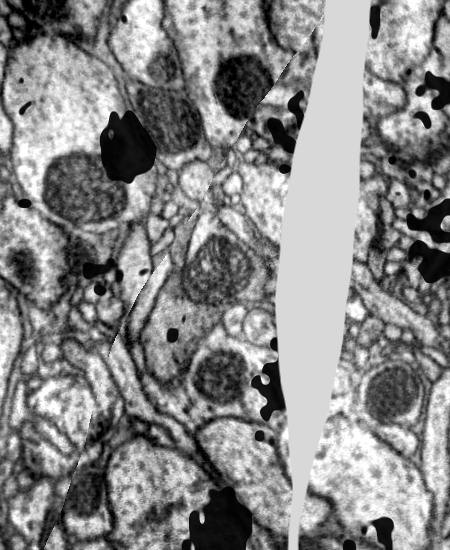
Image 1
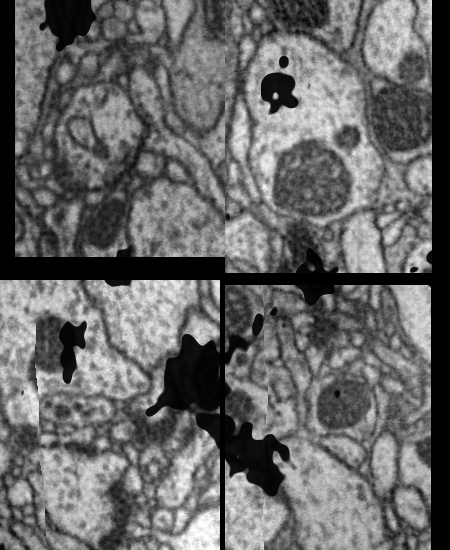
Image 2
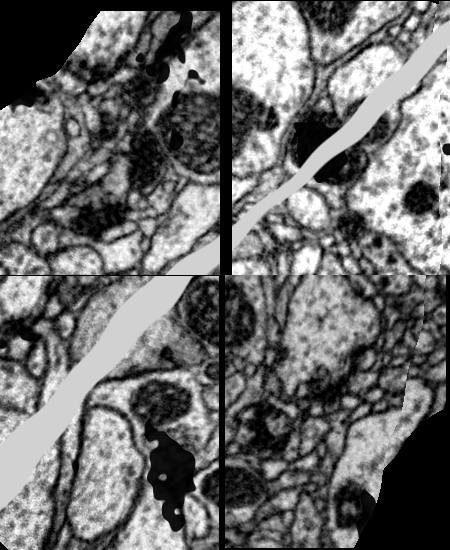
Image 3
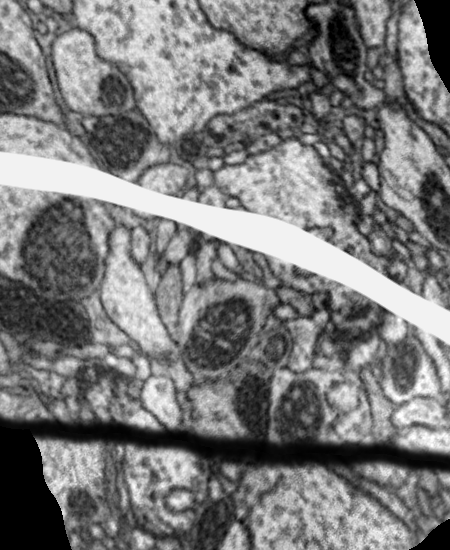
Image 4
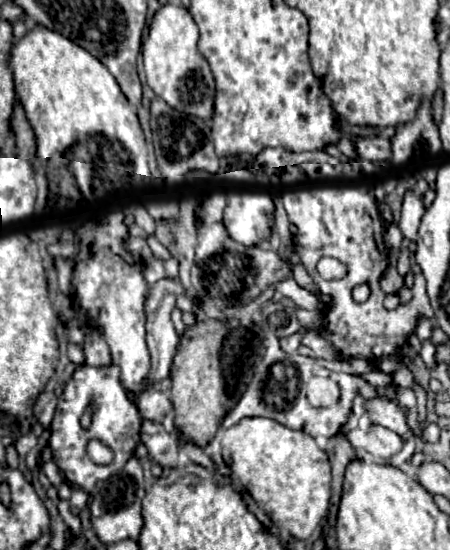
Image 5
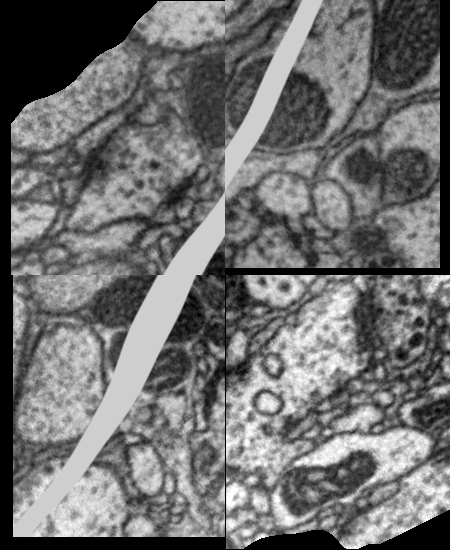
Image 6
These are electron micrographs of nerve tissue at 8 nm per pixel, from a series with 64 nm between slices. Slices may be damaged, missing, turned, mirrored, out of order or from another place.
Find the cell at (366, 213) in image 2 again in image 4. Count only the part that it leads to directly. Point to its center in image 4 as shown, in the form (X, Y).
(125, 293)

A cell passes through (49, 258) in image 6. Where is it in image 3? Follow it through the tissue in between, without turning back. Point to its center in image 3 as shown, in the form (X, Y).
(65, 323)

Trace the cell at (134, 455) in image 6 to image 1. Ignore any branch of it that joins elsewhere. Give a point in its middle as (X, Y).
(404, 440)

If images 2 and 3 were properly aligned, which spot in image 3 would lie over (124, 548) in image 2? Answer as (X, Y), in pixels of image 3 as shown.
(320, 395)

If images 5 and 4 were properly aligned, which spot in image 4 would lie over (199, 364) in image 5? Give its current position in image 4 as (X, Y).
(222, 431)

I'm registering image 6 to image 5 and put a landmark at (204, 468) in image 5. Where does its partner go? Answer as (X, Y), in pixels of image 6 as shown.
(29, 313)

